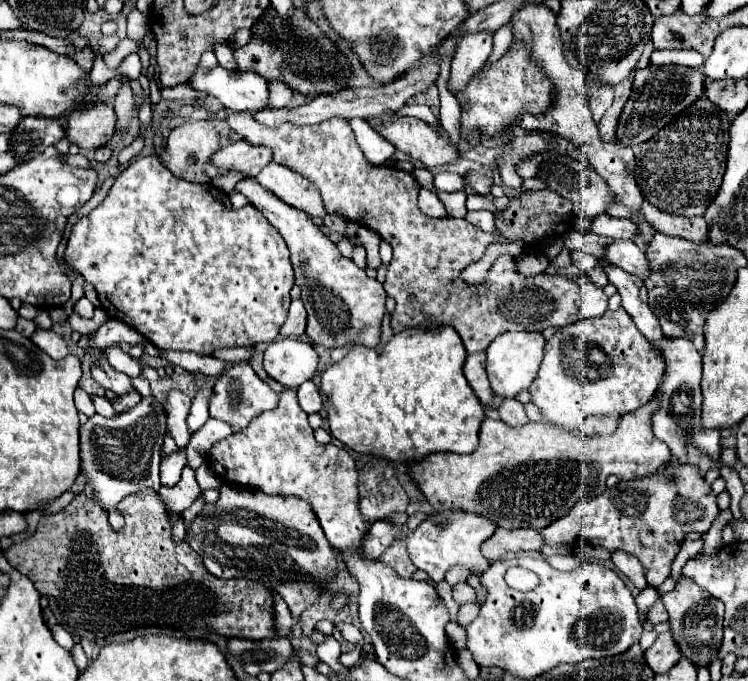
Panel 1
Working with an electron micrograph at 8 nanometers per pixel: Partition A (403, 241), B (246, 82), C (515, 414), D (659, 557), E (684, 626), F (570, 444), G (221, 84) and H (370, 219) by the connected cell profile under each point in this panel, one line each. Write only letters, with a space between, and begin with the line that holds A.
A H
B G
C
D
E
F

